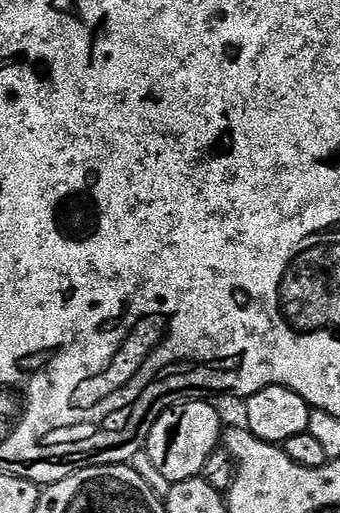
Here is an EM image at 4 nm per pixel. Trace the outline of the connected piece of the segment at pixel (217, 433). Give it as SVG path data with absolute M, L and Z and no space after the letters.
M183 400L162 413L144 447L157 471L169 483L199 477L208 456L219 449L224 438L224 425L217 408L210 402L190 401L194 400Z

